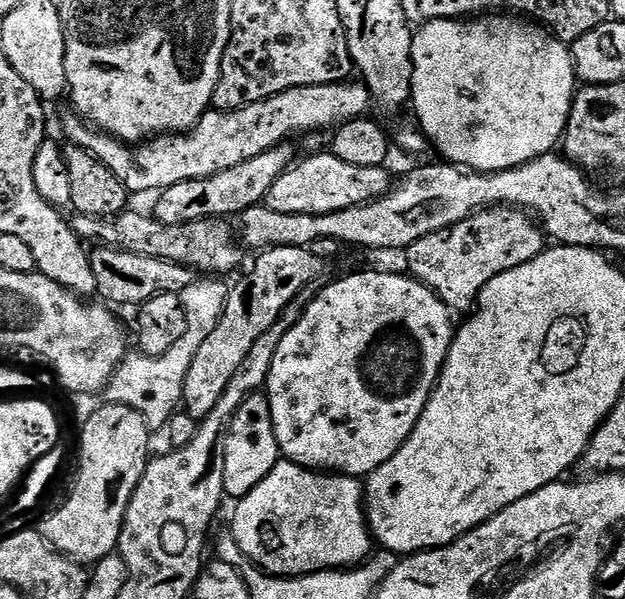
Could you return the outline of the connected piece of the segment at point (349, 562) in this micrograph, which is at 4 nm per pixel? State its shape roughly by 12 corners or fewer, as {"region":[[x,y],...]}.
{"region":[[281,459],[230,536],[278,577],[374,552],[357,478]]}

